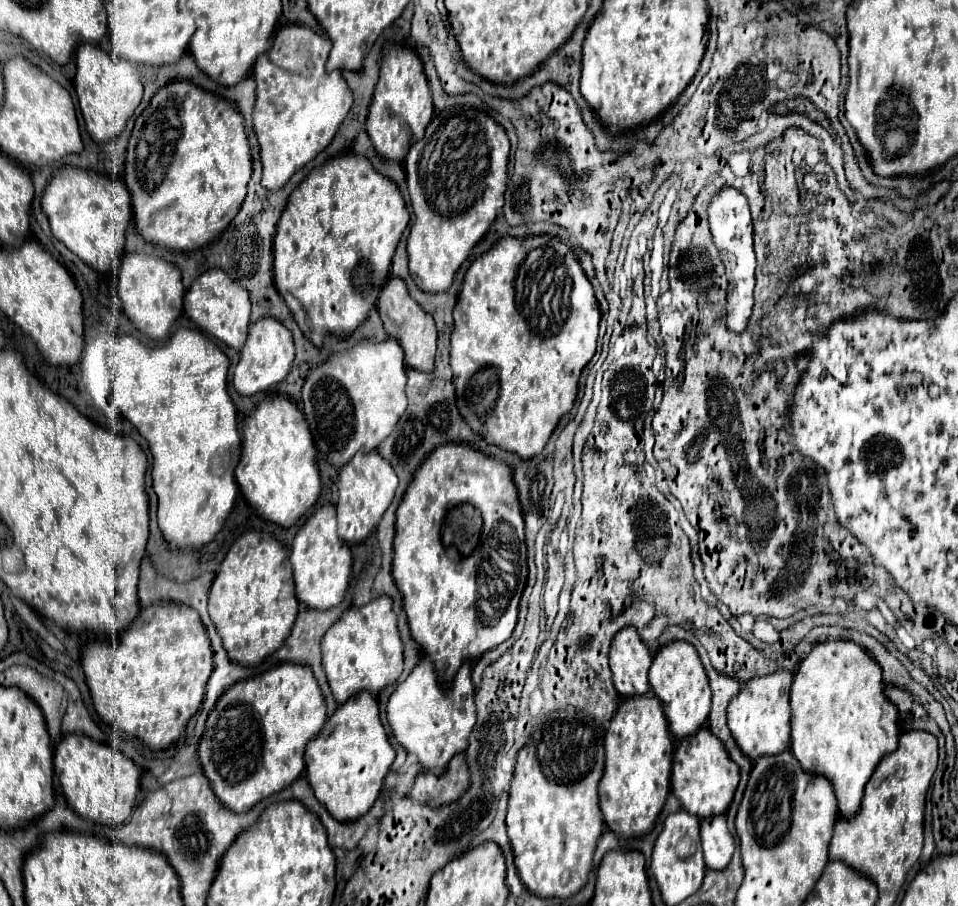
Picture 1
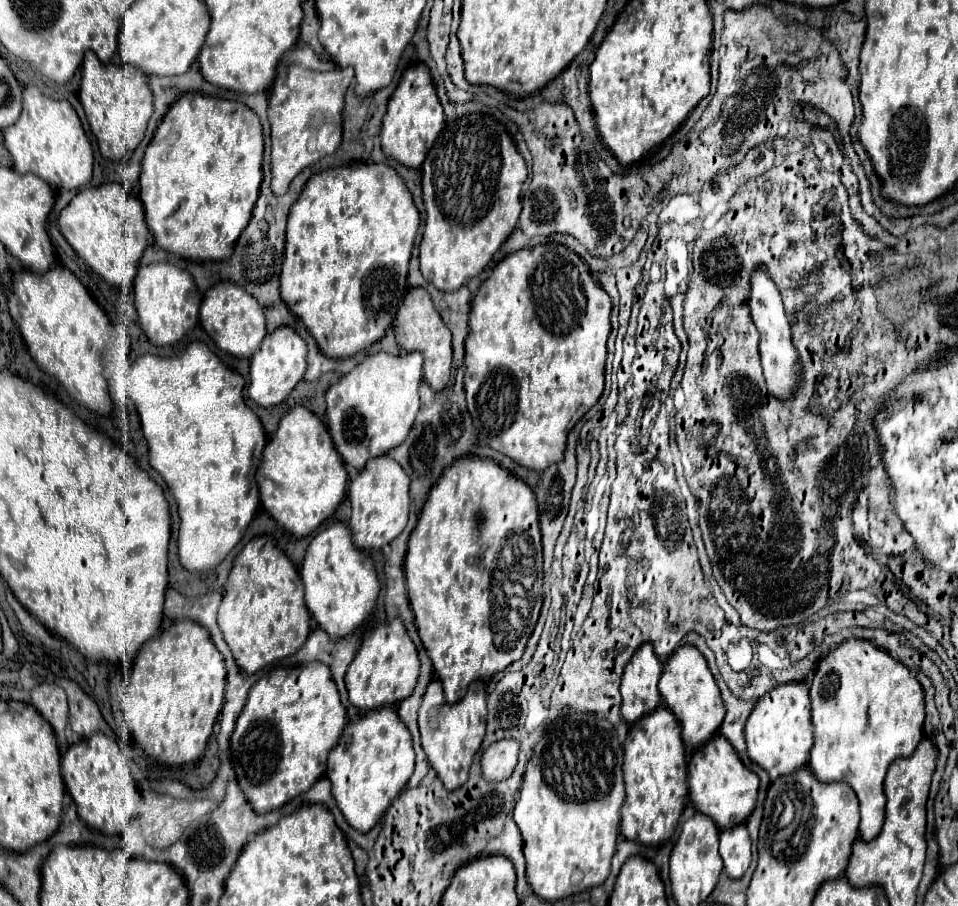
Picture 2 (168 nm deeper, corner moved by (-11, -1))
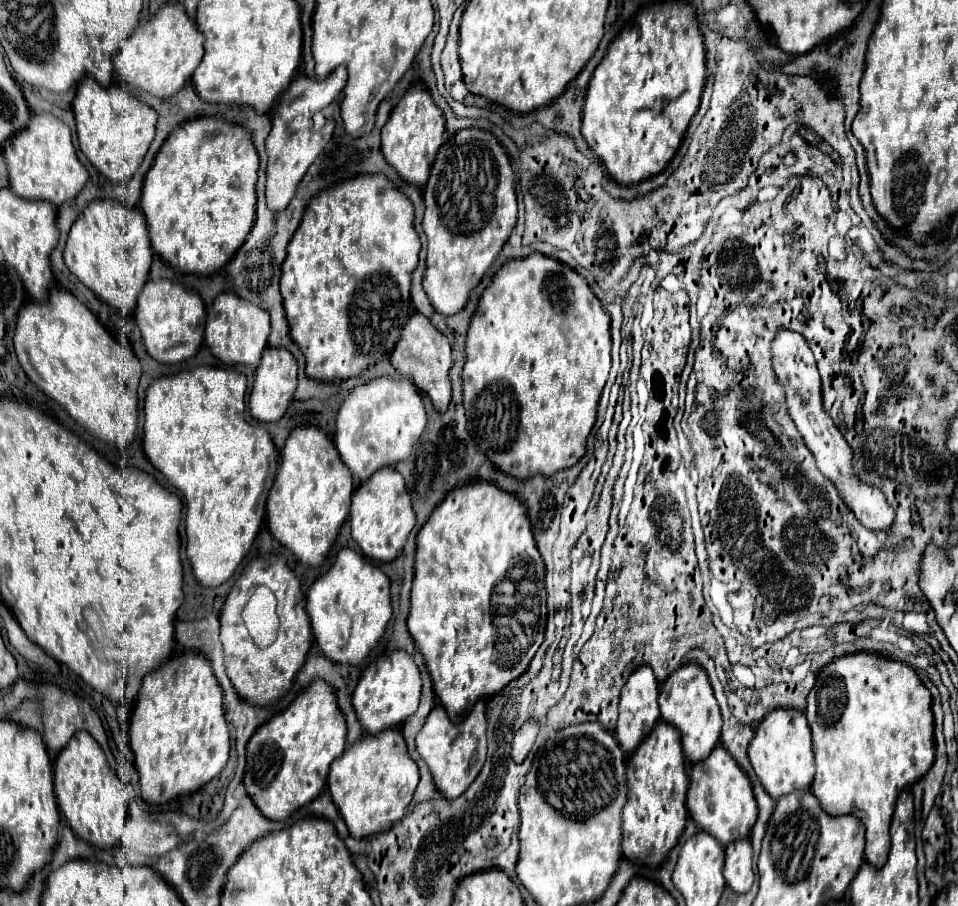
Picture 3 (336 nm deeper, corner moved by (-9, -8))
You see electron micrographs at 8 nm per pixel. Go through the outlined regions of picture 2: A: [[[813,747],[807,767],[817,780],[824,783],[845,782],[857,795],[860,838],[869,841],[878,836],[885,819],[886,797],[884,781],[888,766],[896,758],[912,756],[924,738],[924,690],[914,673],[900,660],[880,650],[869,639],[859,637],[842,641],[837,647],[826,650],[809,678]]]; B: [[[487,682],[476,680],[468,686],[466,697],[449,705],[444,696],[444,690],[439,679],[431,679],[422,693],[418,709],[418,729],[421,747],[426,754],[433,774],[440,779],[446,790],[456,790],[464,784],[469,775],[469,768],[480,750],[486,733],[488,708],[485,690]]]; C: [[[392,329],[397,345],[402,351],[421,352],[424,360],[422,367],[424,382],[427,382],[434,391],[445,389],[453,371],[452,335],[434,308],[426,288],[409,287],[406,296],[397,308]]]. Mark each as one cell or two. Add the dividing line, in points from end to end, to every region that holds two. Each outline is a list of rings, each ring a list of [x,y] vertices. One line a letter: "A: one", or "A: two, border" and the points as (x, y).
A: one
B: one
C: one

